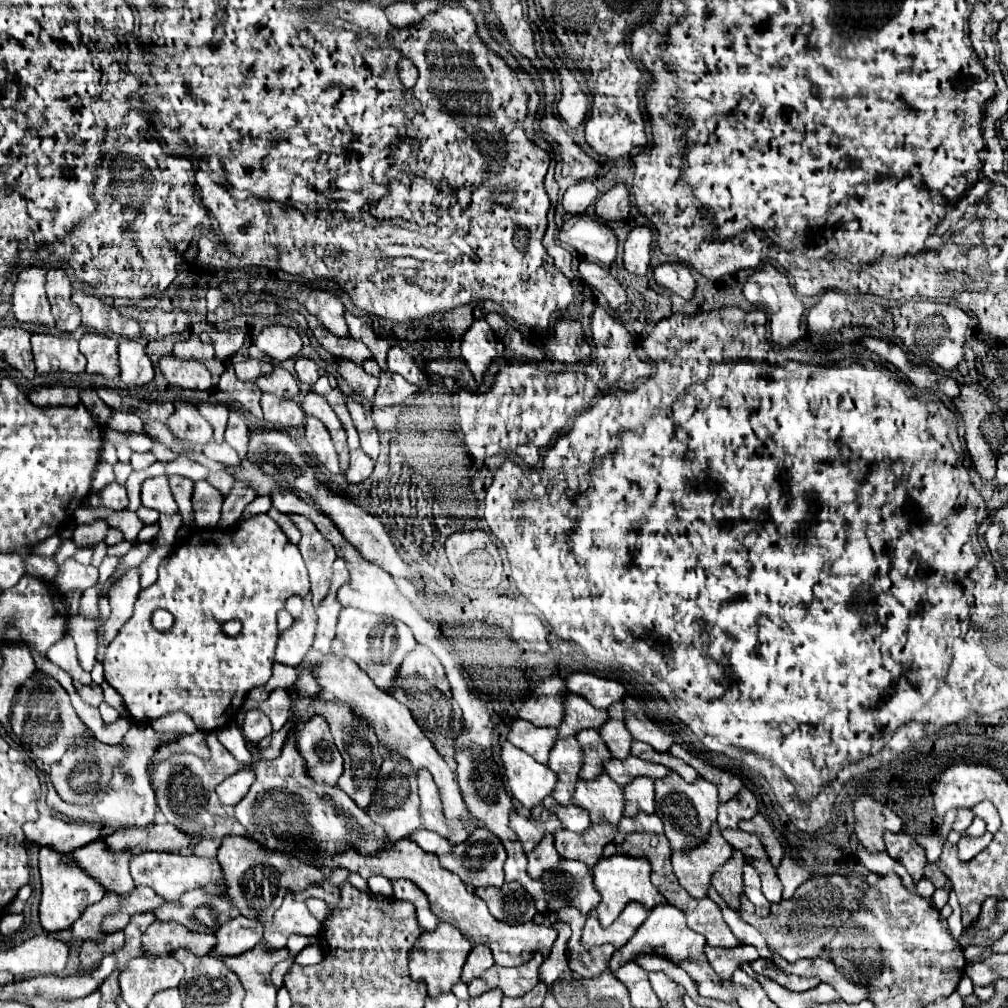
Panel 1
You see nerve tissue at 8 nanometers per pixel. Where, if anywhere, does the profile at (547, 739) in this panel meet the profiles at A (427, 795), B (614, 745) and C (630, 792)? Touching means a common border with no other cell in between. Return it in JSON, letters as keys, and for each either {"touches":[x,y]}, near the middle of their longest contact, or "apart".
{"A":"apart","B":"apart","C":"apart"}

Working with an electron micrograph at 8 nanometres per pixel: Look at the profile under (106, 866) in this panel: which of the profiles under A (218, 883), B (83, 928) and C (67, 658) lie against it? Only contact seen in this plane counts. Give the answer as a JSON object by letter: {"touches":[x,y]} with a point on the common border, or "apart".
{"A":{"touches":[130,872]},"B":{"touches":[112,892]},"C":"apart"}

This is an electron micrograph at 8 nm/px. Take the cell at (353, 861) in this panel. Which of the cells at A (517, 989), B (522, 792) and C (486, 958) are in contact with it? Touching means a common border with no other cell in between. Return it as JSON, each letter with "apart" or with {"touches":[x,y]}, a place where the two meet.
{"A":{"touches":[521,963]},"B":"apart","C":{"touches":[489,948]}}

